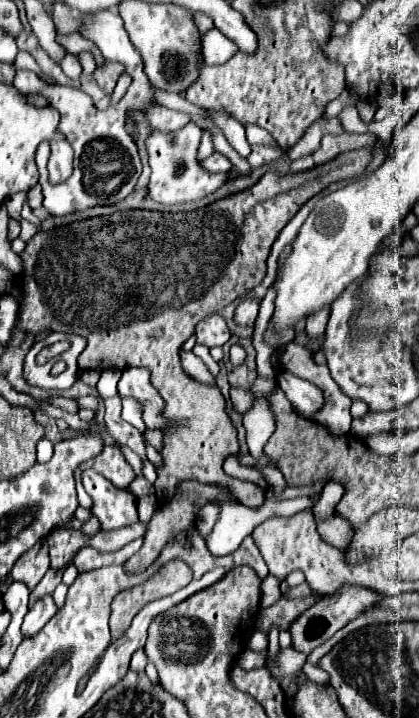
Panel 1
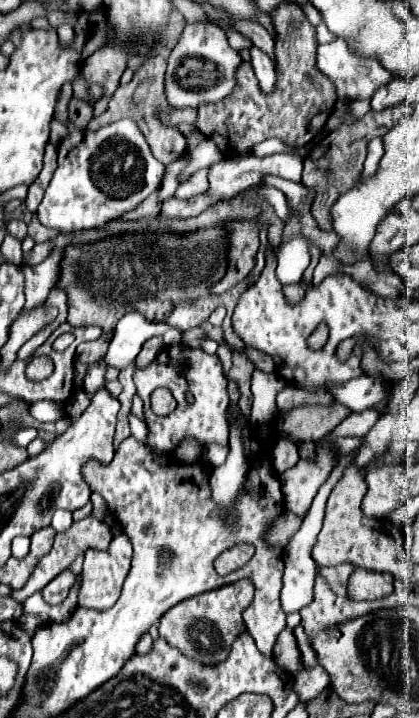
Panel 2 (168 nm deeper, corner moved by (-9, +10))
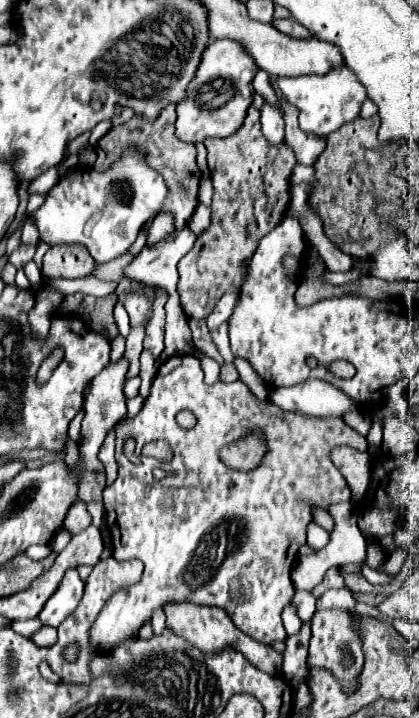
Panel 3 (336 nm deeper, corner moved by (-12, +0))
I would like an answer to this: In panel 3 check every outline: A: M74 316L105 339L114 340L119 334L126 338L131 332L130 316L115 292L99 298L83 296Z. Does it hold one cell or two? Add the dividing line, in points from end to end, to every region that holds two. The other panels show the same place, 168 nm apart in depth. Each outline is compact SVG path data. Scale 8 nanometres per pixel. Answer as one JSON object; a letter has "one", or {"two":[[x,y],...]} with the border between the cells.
{"A":{"two":[[119,302],[112,311],[119,333]]}}

